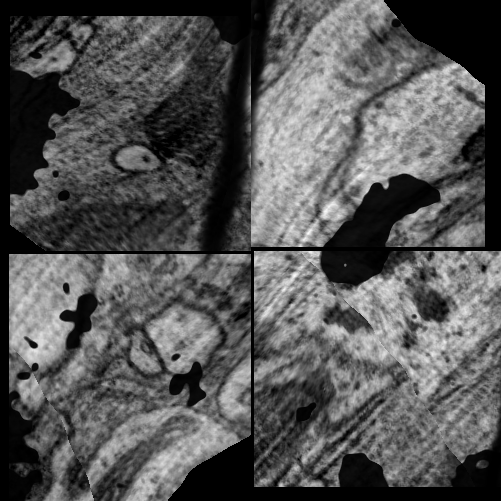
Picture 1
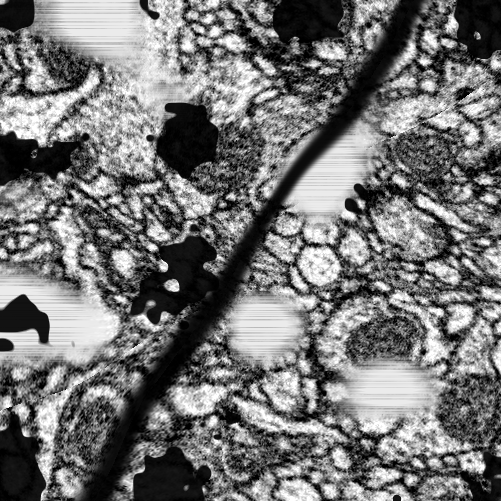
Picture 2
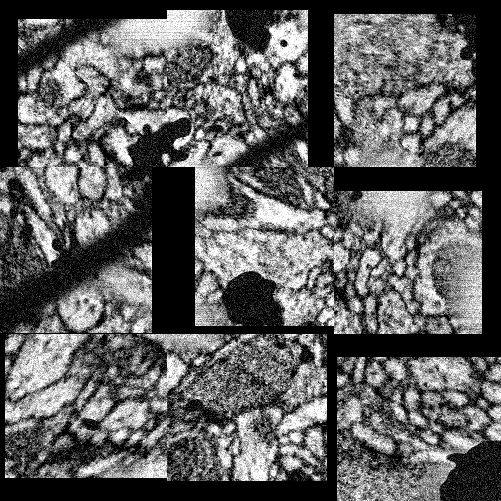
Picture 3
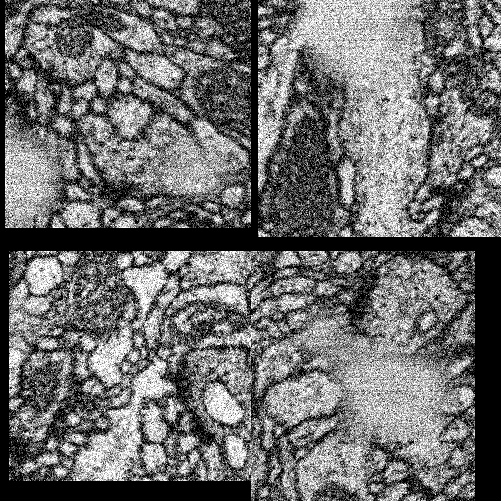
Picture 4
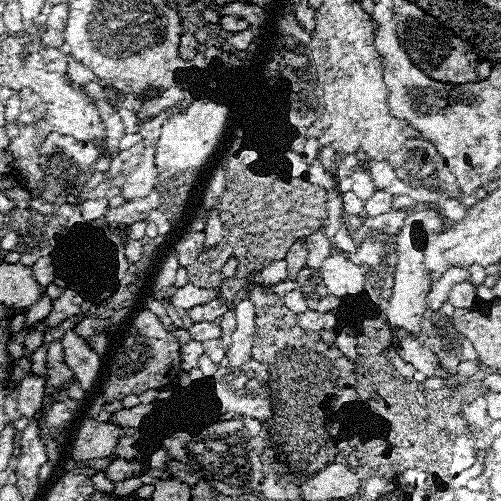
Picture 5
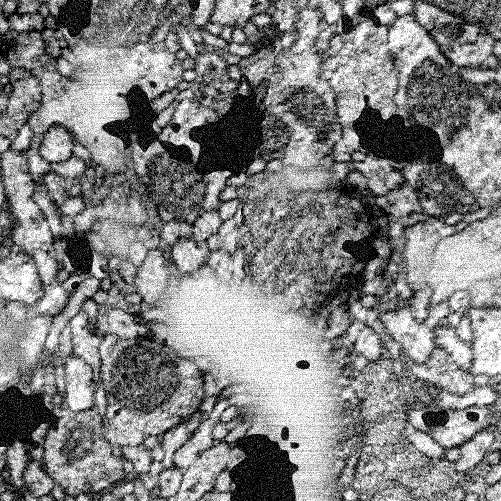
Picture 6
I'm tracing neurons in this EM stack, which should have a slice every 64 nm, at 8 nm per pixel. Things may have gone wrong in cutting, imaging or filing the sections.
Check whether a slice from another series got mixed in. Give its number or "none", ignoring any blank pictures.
1

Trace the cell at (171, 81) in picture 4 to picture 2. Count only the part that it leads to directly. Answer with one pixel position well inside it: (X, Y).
(374, 421)

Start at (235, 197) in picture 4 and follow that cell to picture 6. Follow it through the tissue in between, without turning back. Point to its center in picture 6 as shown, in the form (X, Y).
(79, 394)

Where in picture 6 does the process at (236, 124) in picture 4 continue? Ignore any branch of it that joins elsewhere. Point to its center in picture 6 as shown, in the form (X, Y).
(75, 450)

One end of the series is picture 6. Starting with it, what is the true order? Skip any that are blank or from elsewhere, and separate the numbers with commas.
6, 3, 5, 2, 4

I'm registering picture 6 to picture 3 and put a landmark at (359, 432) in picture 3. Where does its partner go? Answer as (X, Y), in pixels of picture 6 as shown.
(444, 446)

